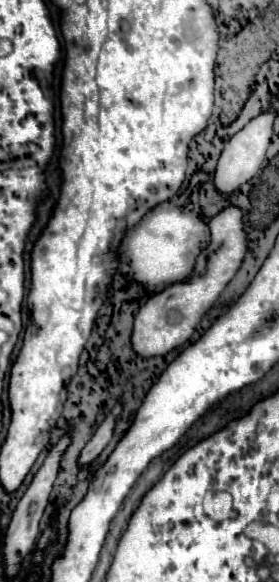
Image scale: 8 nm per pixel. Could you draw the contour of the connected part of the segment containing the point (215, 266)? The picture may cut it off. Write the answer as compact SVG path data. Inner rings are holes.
M237 207L223 209L219 215L215 215L209 221L211 229L211 243L201 251L201 255L195 261L195 269L187 281L173 283L165 287L161 293L153 295L137 313L131 345L133 351L141 357L157 357L167 355L175 347L181 347L189 337L193 335L197 323L201 317L213 307L219 293L225 289L225 285L233 279L237 273L243 255L245 255L245 233L243 233L243 219L241 211Z

